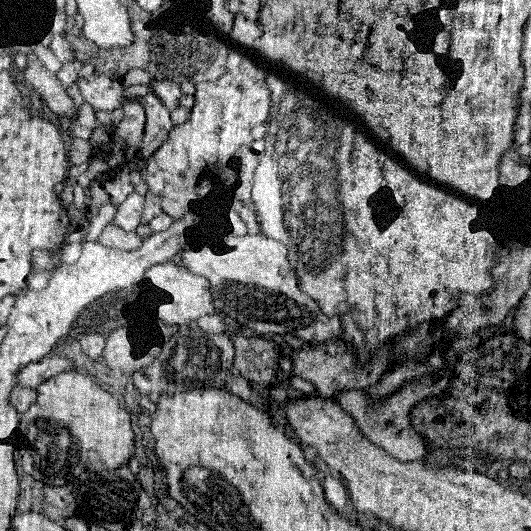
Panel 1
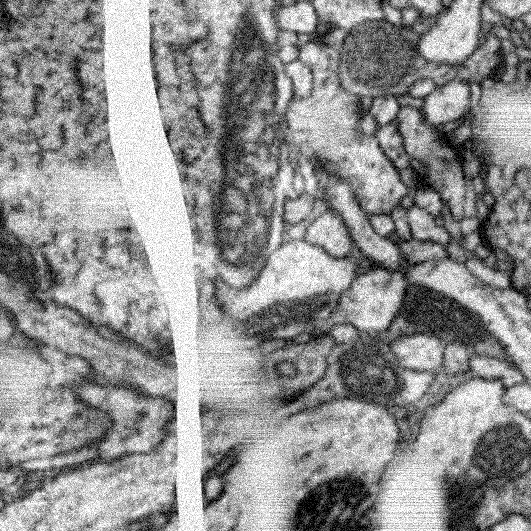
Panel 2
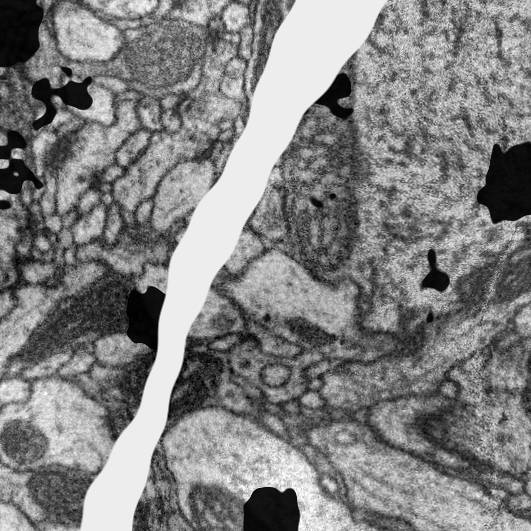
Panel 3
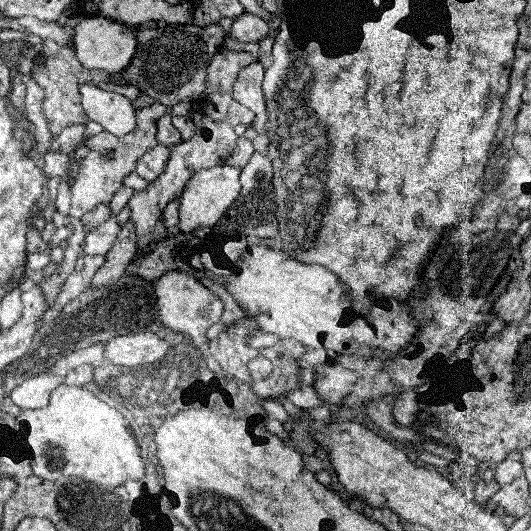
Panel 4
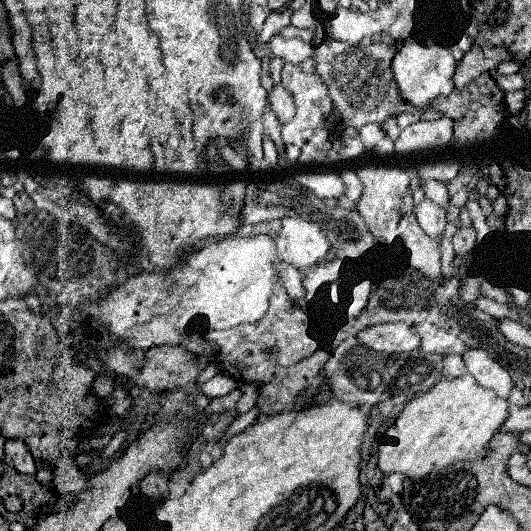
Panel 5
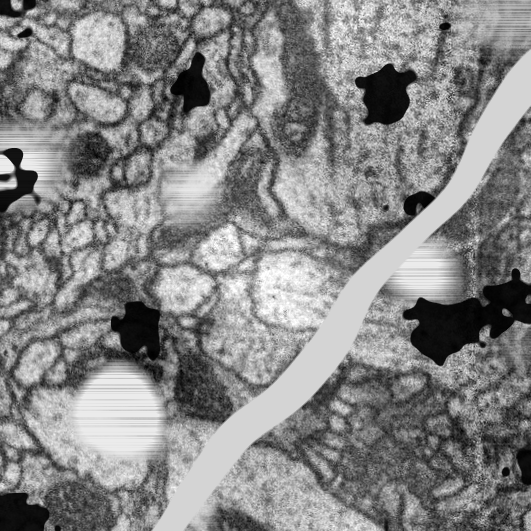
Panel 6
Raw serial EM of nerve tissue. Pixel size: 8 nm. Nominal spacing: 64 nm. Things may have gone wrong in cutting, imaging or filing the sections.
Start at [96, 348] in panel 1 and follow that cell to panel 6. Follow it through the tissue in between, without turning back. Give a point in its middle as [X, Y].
[58, 375]

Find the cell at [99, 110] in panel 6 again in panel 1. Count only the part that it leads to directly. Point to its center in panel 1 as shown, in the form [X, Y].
[104, 94]

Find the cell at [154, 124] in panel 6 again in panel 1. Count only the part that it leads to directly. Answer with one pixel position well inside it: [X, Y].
[172, 94]

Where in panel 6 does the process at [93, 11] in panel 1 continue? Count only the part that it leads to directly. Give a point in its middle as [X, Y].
[100, 40]

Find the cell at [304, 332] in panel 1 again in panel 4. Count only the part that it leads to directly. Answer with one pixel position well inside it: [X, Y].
[306, 303]

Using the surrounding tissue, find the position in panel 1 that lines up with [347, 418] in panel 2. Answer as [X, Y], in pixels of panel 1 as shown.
[204, 413]

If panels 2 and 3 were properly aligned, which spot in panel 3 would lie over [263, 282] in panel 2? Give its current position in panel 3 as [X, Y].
[308, 293]

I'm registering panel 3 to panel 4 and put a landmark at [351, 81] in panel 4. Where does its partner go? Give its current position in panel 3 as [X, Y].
[386, 96]

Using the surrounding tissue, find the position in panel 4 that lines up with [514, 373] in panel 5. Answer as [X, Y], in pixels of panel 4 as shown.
[15, 385]

